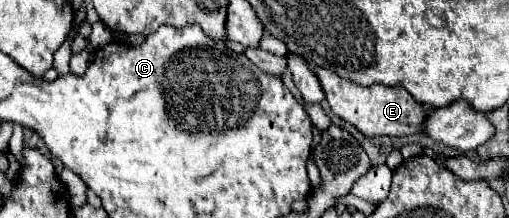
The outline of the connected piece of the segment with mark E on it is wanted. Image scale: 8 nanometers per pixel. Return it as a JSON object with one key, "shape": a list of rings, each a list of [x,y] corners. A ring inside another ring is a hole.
{"shape":[[[315,68],[315,76],[319,76],[319,84],[325,92],[325,98],[329,102],[329,108],[335,116],[339,116],[341,120],[353,124],[359,132],[363,132],[369,138],[377,138],[377,136],[409,136],[409,134],[419,134],[421,126],[423,126],[423,118],[425,118],[425,110],[419,102],[415,102],[403,88],[389,88],[389,86],[359,86],[353,84],[347,78],[337,76],[331,70]]]}

